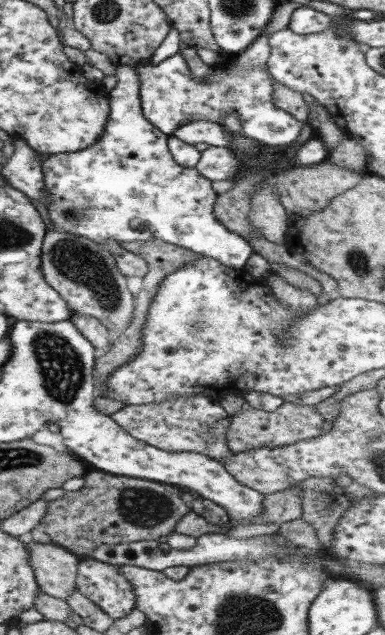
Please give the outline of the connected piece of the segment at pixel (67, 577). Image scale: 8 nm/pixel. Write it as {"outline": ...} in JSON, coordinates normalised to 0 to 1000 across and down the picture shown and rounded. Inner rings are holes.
{"outline":[[[70,847],[75,883],[104,929],[171,945],[197,926],[203,877],[138,854],[112,857]]]}

